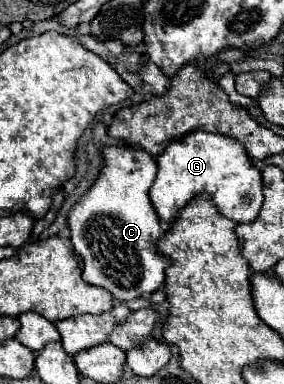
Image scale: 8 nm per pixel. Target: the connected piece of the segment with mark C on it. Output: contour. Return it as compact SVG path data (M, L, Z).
M106 146L100 150L100 154L102 154L102 172L98 174L98 180L86 194L80 196L80 200L68 212L70 240L74 244L74 250L84 260L82 278L88 284L106 288L116 300L126 302L158 290L166 278L164 270L170 266L170 260L156 252L156 242L158 238L164 236L164 228L148 198L148 190L156 178L156 160L146 150L128 146L124 148Z

